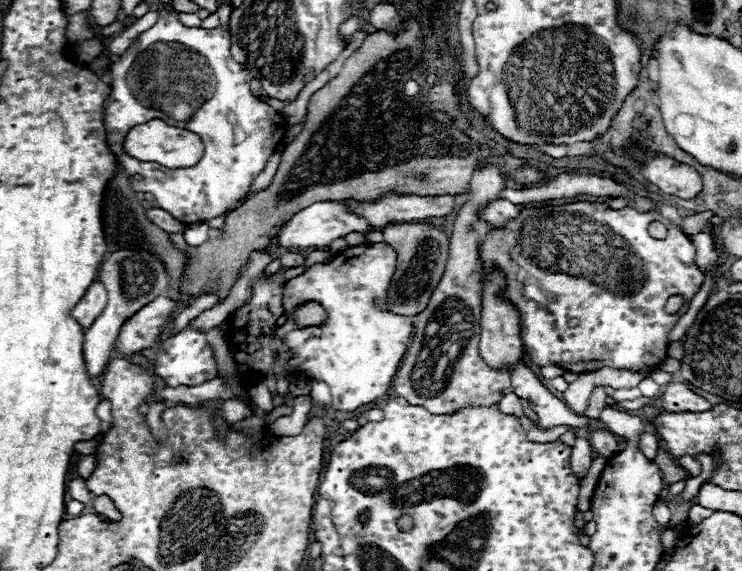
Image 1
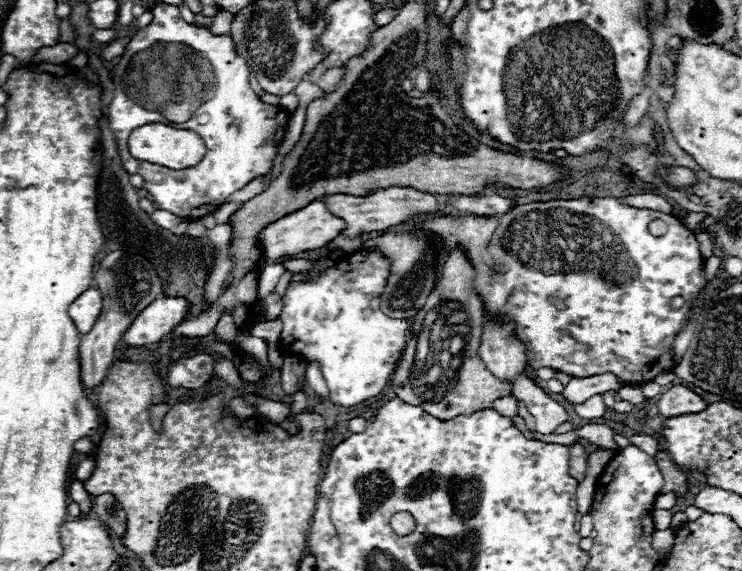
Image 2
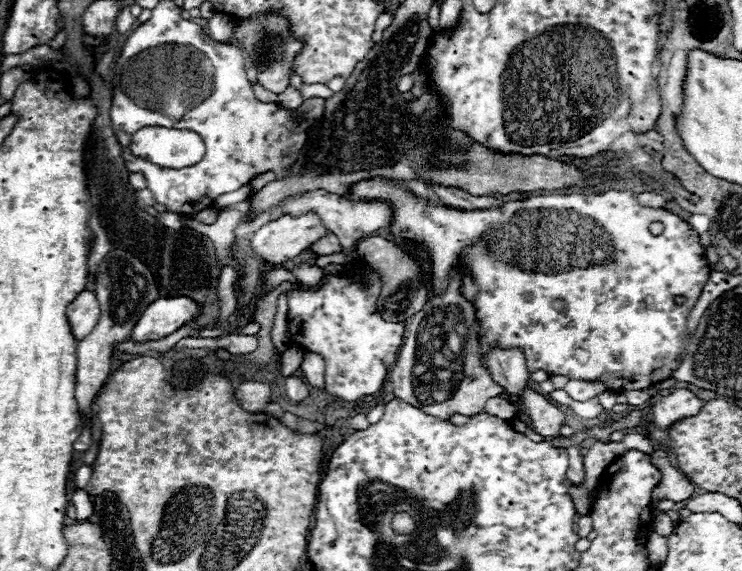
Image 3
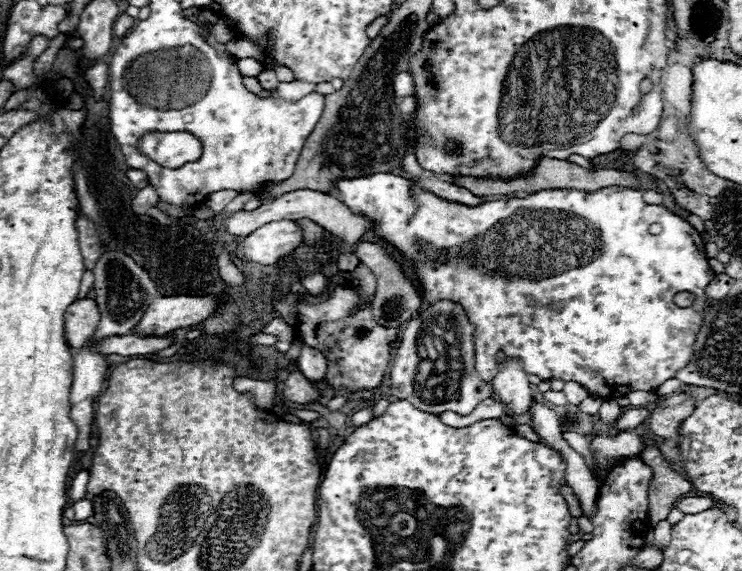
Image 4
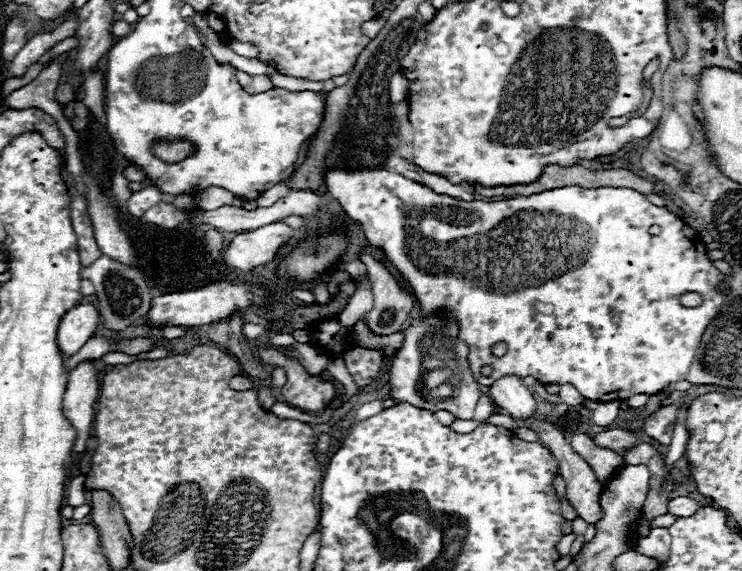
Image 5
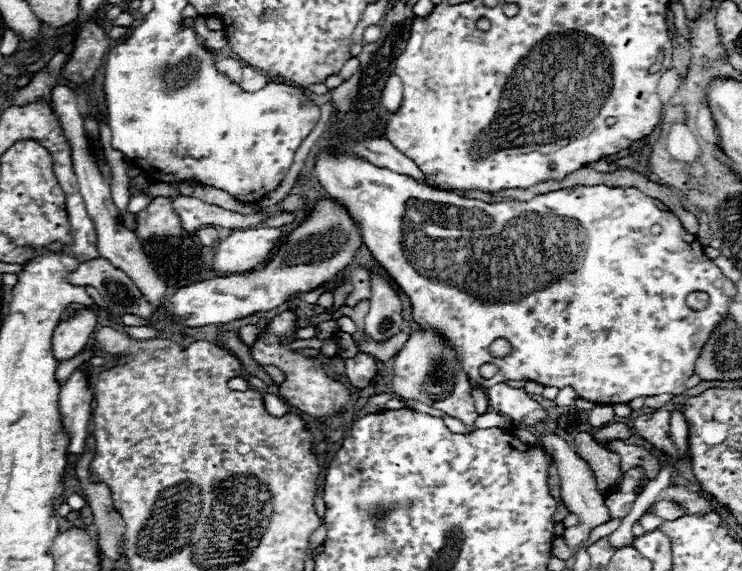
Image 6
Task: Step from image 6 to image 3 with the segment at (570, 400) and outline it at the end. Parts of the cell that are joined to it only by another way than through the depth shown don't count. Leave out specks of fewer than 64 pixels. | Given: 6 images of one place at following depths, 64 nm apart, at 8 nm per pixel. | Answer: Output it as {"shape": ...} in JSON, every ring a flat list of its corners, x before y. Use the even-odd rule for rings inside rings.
{"shape":[[570,380,564,390,568,392,568,396,572,400,578,400,578,402,584,402,588,398,594,398,598,394,602,394,606,390,606,384,602,382,586,382,586,380]]}

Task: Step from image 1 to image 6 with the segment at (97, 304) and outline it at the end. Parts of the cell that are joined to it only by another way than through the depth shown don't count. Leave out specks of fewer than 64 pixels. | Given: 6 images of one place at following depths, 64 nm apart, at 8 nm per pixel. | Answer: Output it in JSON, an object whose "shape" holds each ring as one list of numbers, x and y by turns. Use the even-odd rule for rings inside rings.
{"shape":[[90,308,76,310,70,318,62,320,52,336,52,350,56,360,68,360,82,352,86,344,90,344,92,332,96,330,96,320,98,316]]}

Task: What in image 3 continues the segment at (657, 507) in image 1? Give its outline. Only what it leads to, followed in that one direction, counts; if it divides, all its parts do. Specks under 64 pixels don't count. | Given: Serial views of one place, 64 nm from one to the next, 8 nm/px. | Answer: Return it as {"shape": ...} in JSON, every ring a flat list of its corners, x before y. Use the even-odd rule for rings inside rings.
{"shape":[[660,514,656,520,654,520,654,532,664,532,664,536,670,536,672,534,672,520,668,514]]}

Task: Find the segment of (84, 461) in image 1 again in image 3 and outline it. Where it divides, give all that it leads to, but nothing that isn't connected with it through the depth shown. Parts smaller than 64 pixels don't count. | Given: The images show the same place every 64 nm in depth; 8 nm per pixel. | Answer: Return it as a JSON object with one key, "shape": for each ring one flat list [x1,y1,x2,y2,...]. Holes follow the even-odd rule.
{"shape":[[83,465,77,469,74,475,75,488,84,489,92,476,92,467]]}

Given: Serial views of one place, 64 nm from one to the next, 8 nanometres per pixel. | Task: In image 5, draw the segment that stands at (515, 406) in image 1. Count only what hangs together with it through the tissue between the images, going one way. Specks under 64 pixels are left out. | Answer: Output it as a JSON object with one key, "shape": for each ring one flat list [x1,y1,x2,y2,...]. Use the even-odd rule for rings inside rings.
{"shape":[[482,396,480,400,478,400,478,408,474,410,474,416,472,416,472,420,488,420,492,414,496,414,498,412,498,408,492,404,492,400,488,398,488,396]]}

